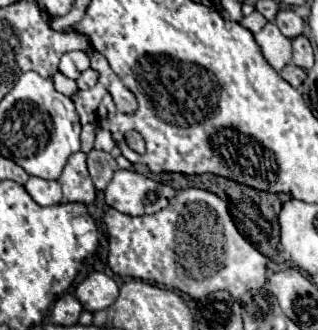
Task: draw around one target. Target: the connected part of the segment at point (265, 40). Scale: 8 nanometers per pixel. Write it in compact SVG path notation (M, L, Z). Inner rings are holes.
M267 23L255 35L255 41L259 43L265 59L275 71L281 71L285 65L291 63L291 39L285 37L275 23Z

